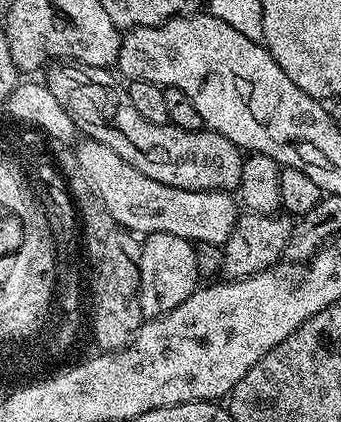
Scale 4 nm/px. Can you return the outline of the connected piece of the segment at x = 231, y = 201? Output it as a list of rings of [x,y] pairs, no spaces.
[[[90,138],[80,139],[73,151],[80,165],[84,165],[88,175],[95,180],[96,187],[103,192],[102,201],[108,207],[109,214],[113,214],[120,227],[129,233],[164,232],[177,234],[177,238],[185,238],[195,244],[222,246],[227,243],[229,234],[239,221],[241,208],[230,191],[198,192],[165,186],[165,182],[157,182],[141,174],[141,170],[129,166],[117,150],[109,150],[109,146]]]

